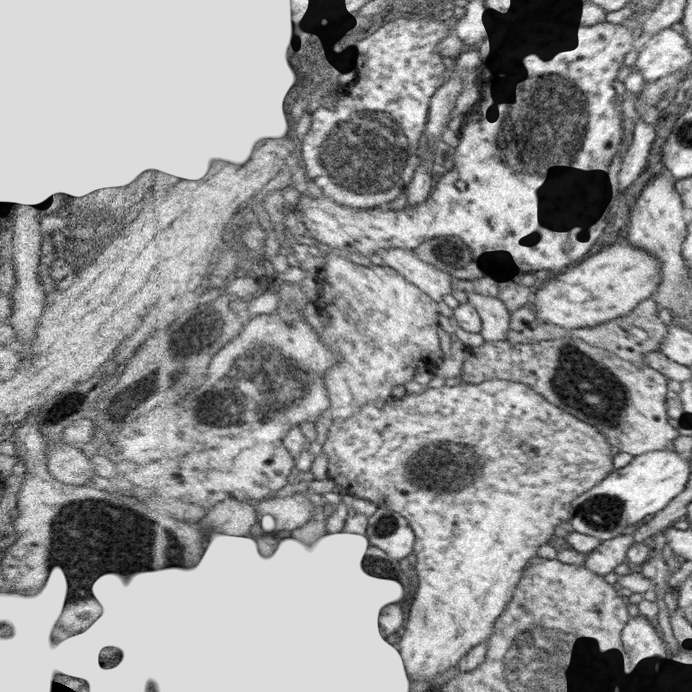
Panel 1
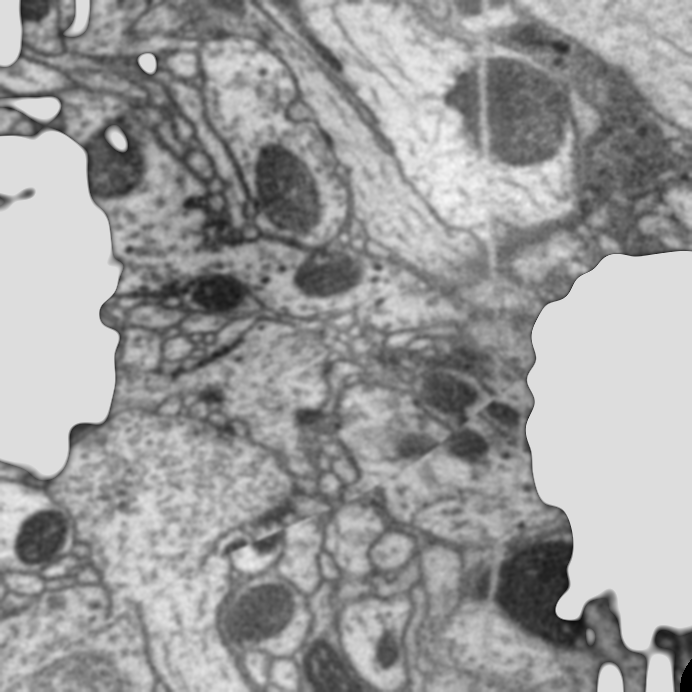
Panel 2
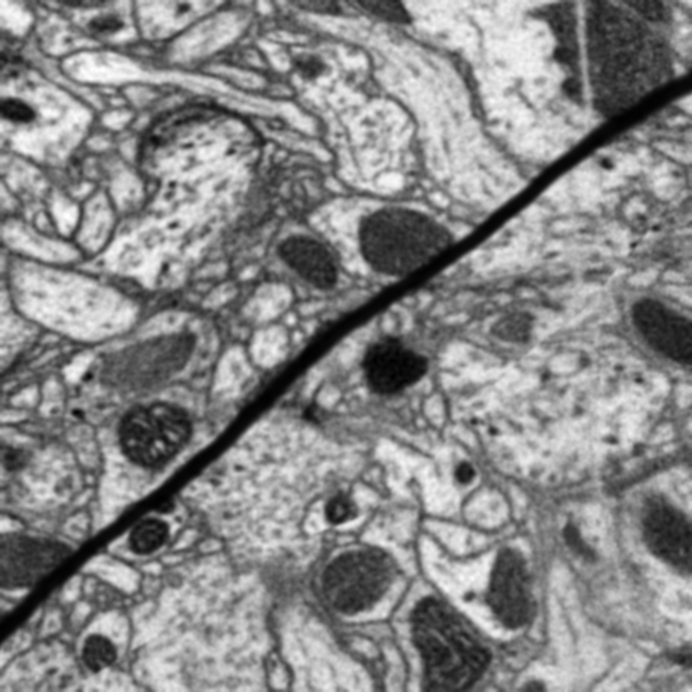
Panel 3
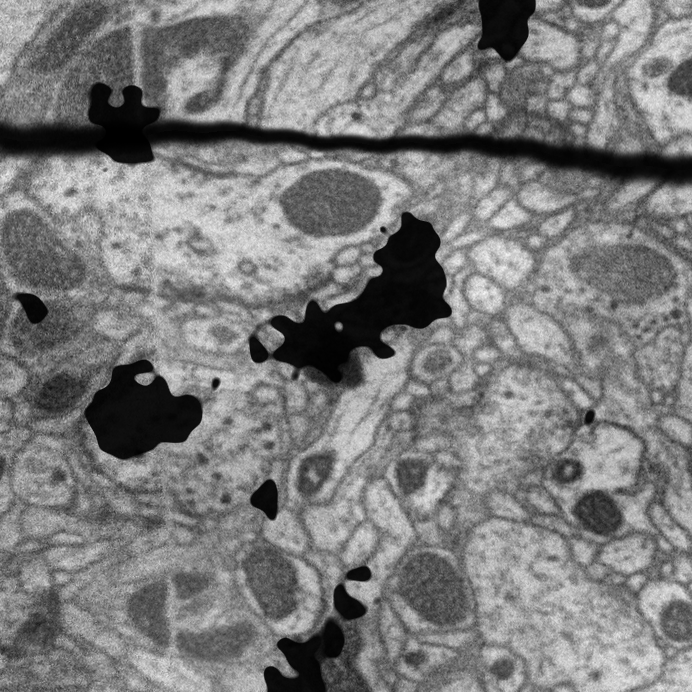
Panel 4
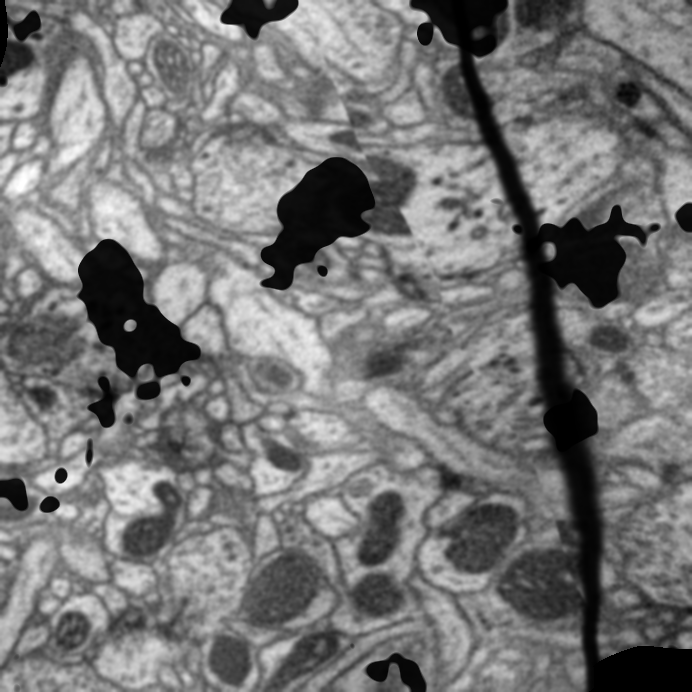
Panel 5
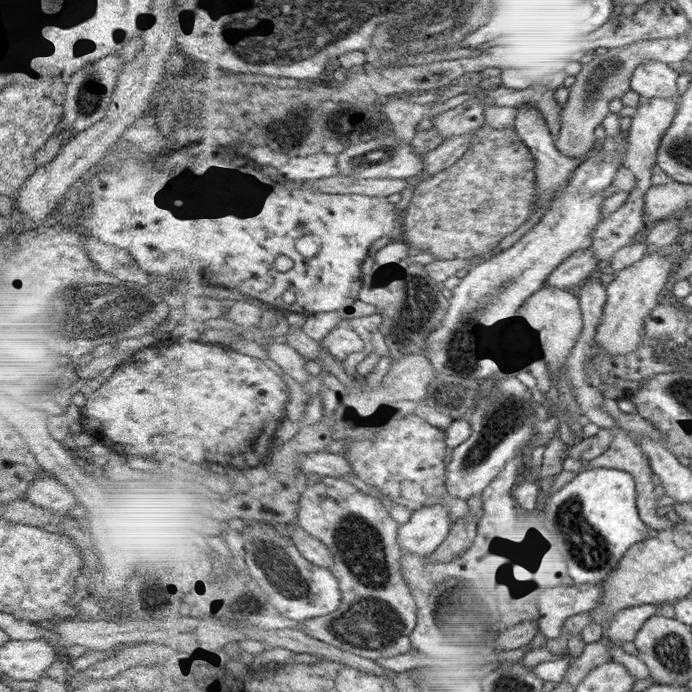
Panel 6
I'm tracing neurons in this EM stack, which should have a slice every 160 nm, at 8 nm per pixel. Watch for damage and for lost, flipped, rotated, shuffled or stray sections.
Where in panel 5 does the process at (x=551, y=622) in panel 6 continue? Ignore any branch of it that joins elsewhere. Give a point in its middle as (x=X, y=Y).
(x=137, y=579)

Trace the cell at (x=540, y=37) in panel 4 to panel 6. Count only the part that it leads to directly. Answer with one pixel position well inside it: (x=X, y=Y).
(x=653, y=80)

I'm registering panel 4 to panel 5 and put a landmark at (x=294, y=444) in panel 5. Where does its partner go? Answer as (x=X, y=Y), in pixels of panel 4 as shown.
(x=418, y=439)

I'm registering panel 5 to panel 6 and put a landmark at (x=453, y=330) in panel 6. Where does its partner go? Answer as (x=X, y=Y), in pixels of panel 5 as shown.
(x=272, y=311)

